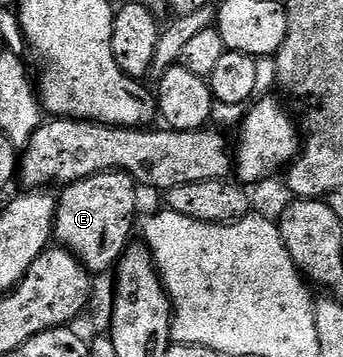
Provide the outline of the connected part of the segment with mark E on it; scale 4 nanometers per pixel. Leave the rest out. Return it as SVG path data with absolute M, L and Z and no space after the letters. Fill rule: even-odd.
M115 171L64 185L57 196L56 243L73 253L91 274L114 269L133 238L137 192L138 185L130 174Z

